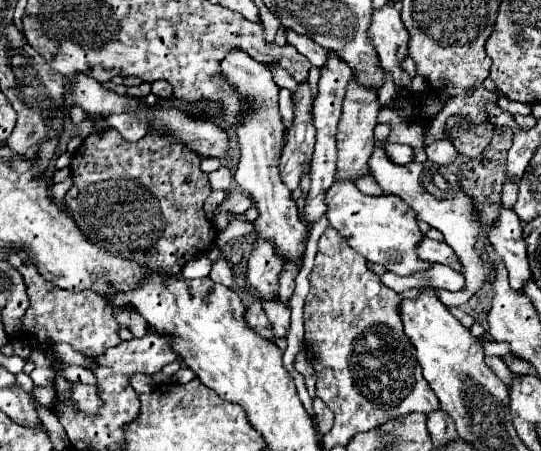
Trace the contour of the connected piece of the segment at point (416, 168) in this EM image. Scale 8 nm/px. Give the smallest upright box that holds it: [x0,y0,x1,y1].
[368,146,488,306]

